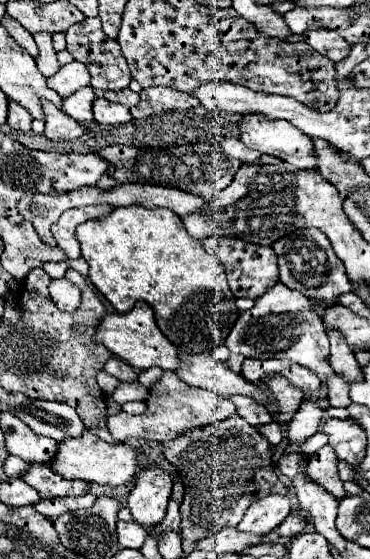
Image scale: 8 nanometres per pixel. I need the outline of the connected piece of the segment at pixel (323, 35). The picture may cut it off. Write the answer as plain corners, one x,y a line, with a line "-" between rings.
311,29
305,33
305,41
331,61
343,61
347,59
347,53
351,51
351,45
339,37
335,31
329,29

